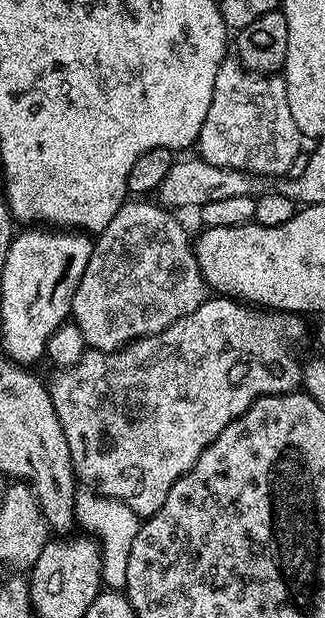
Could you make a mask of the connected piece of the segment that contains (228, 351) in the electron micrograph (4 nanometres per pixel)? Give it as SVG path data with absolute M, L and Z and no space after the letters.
M212 296L201 306L194 308L194 312L190 312L182 320L170 324L170 328L166 328L154 336L139 338L137 342L130 342L118 351L102 352L91 348L85 349L84 355L74 365L57 369L55 371L57 374L53 376L52 382L50 378L47 383L50 400L54 404L54 412L58 412L58 420L62 424L62 428L66 432L66 440L70 444L72 469L75 470L77 479L100 496L113 498L128 505L141 520L158 512L158 508L162 508L166 496L170 496L170 488L174 488L174 484L180 477L186 472L190 472L190 468L194 468L198 456L202 456L202 452L206 452L206 448L218 436L218 432L222 432L222 428L226 428L226 424L230 424L235 418L242 416L242 412L246 412L250 408L250 404L254 404L258 399L271 394L290 394L301 385L302 366L299 361L296 363L296 358L292 353L295 352L296 345L303 340L304 333L308 330L308 326L304 322L307 321L298 314L253 308L243 301L233 300L228 296Z

